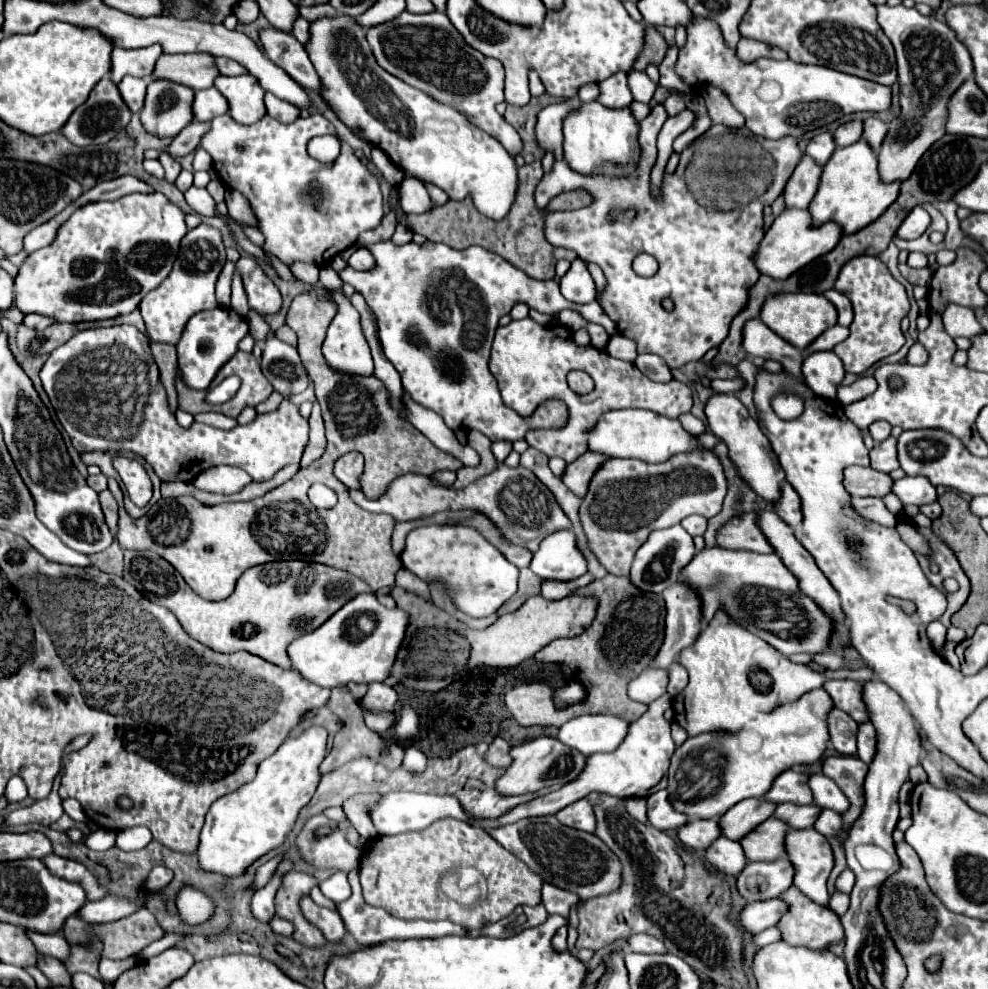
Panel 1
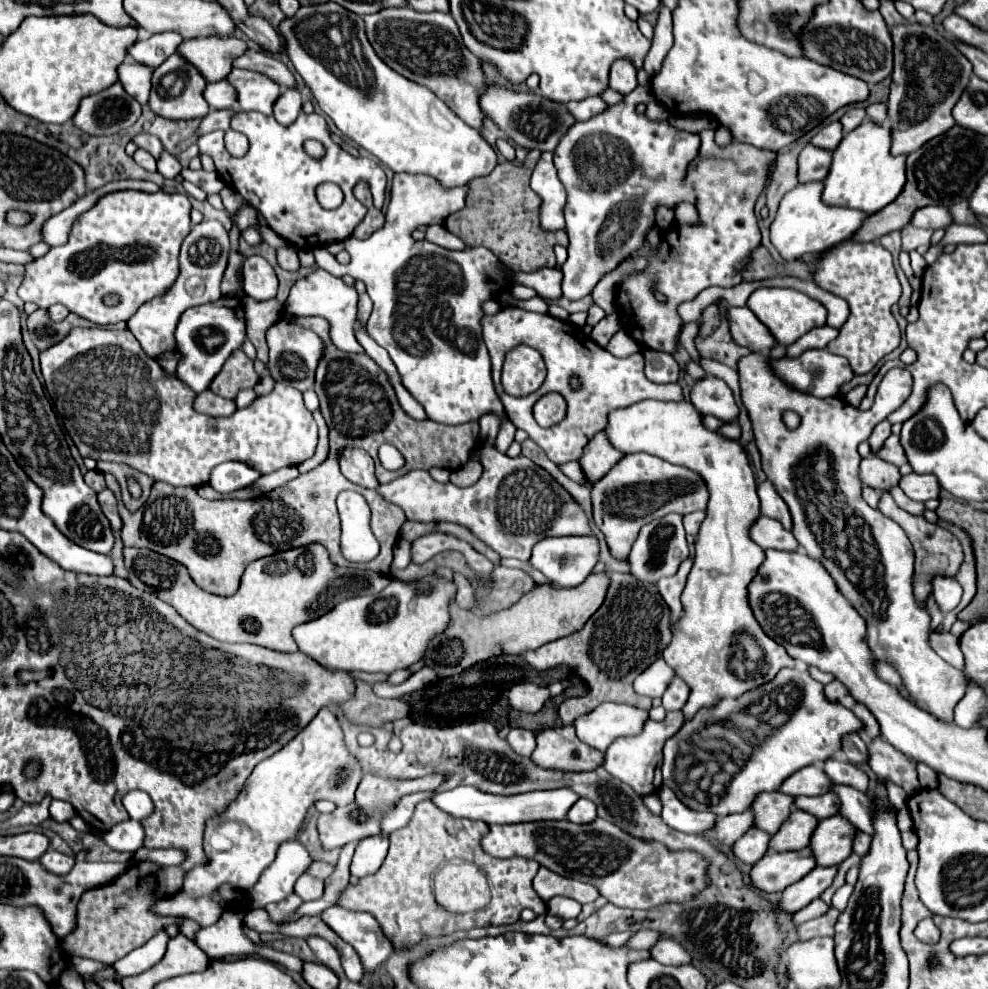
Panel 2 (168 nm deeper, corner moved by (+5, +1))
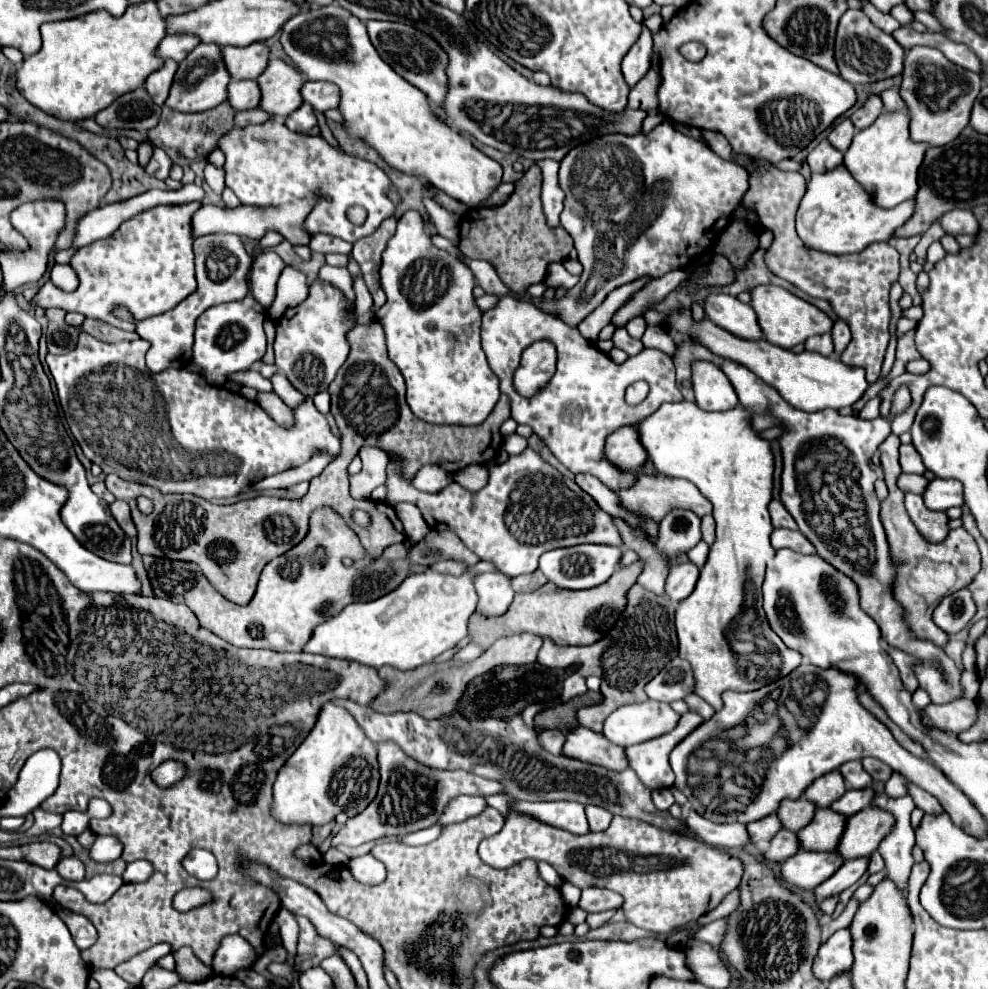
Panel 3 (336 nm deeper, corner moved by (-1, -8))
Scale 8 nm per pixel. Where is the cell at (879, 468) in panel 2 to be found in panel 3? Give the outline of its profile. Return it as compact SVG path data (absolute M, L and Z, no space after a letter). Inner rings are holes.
M902 473L900 479L898 479L898 485L900 485L900 489L904 493L910 491L910 493L922 495L924 489L926 489L926 485L928 485L928 479L924 475L906 475L906 473Z

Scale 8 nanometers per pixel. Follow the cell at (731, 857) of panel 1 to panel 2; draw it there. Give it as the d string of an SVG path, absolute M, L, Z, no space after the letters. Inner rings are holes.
M752 828L732 844L732 854L744 864L756 864L766 854L768 840L770 840L770 834L758 832L756 828Z

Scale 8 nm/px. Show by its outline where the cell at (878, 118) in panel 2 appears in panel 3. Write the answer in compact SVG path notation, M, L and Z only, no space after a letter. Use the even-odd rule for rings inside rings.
M890 87L882 93L882 101L884 101L884 111L902 111L906 107L904 99L898 93L898 87Z

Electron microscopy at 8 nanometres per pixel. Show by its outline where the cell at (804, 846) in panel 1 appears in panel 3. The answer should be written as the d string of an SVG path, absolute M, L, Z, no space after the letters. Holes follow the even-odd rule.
M878 807L862 809L860 813L848 819L846 831L838 845L838 853L844 859L868 857L878 849L880 841L892 831L892 825L894 825L892 813Z

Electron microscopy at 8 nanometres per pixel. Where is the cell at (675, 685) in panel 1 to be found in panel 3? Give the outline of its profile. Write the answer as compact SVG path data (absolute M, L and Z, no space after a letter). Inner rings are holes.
M690 695L688 699L684 699L686 703L688 703L688 707L690 707L690 711L696 711L696 713L700 713L704 719L710 719L712 715L714 715L714 709L702 699L702 697L698 697L698 695Z

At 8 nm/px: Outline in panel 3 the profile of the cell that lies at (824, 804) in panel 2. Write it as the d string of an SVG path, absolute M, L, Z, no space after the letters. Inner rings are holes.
M866 787L866 789L848 789L844 793L844 797L840 797L838 801L834 801L830 807L850 817L850 815L858 813L860 809L870 807L872 805L872 799L874 799L872 787Z

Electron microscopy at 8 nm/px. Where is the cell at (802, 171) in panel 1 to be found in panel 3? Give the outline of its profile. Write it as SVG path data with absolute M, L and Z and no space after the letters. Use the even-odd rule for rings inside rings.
M824 139L810 151L806 163L810 165L812 173L826 173L842 163L842 153L832 145L828 145L828 141Z

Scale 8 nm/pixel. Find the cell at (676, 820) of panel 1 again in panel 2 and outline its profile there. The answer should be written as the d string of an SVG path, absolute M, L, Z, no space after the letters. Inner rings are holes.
M662 786L658 790L660 802L662 802L662 812L660 818L666 826L678 830L678 832L686 832L686 834L710 834L710 828L716 820L716 816L712 812L694 812L690 808L686 808L676 796L674 792L670 792L670 788Z

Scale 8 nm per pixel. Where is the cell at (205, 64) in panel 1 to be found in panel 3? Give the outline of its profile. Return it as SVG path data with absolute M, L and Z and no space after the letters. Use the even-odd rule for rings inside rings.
M264 43L248 47L224 47L224 63L234 79L257 79L270 59L270 49Z

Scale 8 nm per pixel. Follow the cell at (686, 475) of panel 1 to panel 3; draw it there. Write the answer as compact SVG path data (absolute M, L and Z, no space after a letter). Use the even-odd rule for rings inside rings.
M658 473L656 477L640 475L640 481L634 485L634 489L626 489L624 493L620 493L620 499L622 499L622 505L628 511L638 513L642 517L650 517L654 521L662 521L664 515L670 513L674 507L682 507L682 509L694 511L698 517L704 517L704 515L712 513L712 503L690 481L664 477L662 473Z

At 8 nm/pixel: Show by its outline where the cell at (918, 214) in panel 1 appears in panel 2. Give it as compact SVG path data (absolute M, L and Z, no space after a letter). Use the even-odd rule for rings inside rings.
M926 206L926 208L918 208L910 220L912 226L916 228L946 228L952 222L952 216L948 212L948 208L944 206Z

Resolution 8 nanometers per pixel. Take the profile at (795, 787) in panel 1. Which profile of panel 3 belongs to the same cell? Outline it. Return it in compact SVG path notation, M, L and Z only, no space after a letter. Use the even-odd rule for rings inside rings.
M832 771L826 773L824 777L818 777L806 791L804 797L808 801L814 801L818 807L828 807L832 805L836 799L840 799L844 793L848 791L844 777L840 771Z

